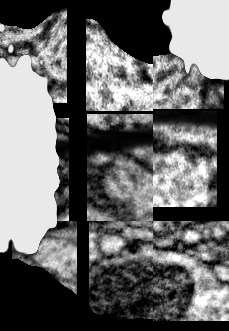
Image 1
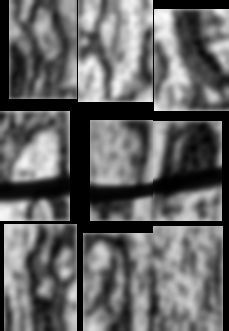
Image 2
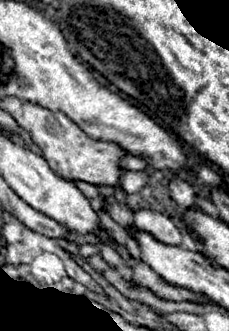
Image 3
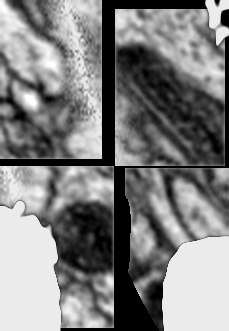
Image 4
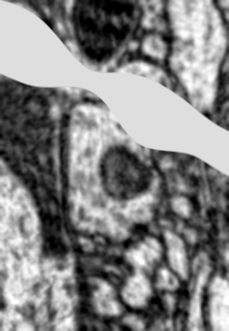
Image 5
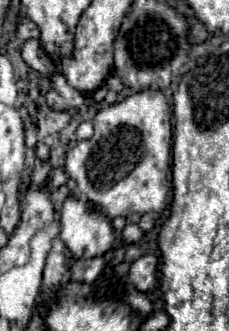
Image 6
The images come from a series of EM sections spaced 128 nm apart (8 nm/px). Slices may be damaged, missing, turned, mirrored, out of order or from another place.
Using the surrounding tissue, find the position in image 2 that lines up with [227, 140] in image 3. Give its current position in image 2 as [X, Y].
[164, 279]

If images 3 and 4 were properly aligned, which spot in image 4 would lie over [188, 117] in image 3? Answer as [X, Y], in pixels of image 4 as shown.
[138, 53]

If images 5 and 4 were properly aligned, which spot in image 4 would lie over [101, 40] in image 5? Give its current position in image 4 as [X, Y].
[85, 215]

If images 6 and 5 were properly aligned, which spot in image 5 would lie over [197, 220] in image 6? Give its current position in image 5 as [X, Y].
[46, 230]

